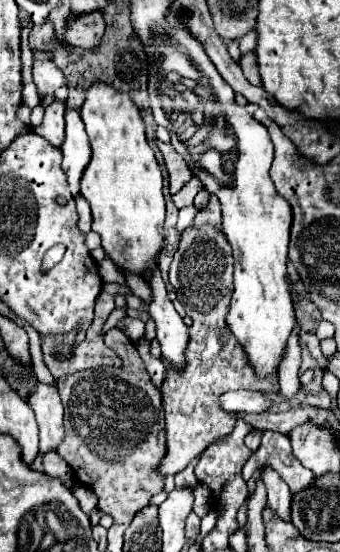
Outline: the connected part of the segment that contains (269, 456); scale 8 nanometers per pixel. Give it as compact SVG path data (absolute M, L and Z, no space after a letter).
M263 430L261 440L263 442L261 442L259 450L247 460L247 464L243 468L243 478L245 480L249 480L255 470L259 470L263 466L271 466L279 472L281 480L291 488L293 494L305 492L303 490L305 486L309 490L315 484L315 474L311 470L303 468L299 460L295 460L295 456L291 452L289 438L285 434Z

